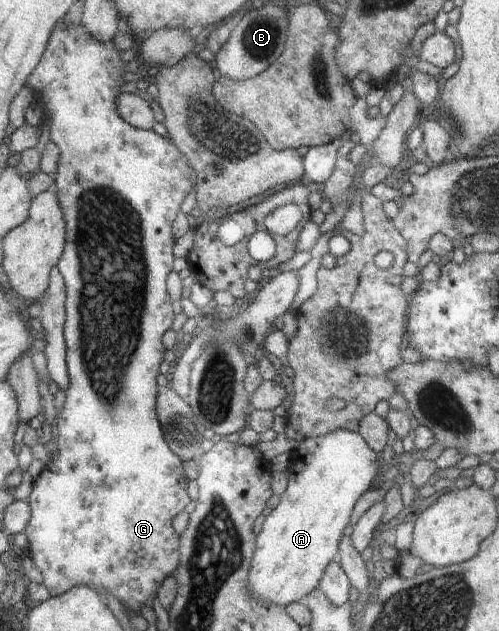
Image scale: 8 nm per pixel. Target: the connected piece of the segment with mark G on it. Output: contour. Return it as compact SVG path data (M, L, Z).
M61 19L55 27L52 37L48 42L47 49L40 59L33 74L29 77L29 85L33 88L33 97L46 112L46 119L51 119L50 139L57 145L60 151L57 171L54 182L58 187L56 195L59 197L60 206L63 208L64 222L67 224L67 238L64 245L64 253L56 268L61 272L66 287L66 300L64 310L66 318L64 321L64 338L66 341L66 366L70 384L66 387L66 401L59 417L57 437L59 457L57 460L49 461L41 471L41 475L33 483L33 489L28 497L32 507L32 519L28 529L23 533L27 535L30 556L37 569L42 573L43 583L50 590L50 597L55 597L71 590L76 585L86 585L101 594L113 593L128 608L140 613L141 603L151 605L151 597L157 593L157 587L161 581L175 573L180 565L179 561L179 535L173 531L171 521L173 517L183 511L189 503L187 497L188 479L183 471L183 461L168 446L163 437L161 425L157 421L157 373L159 365L163 361L163 347L161 337L167 333L173 321L173 307L171 299L167 295L166 279L173 267L173 237L171 237L171 223L175 221L179 213L179 205L183 199L195 190L198 179L195 179L195 170L187 161L187 156L175 147L170 138L164 138L154 130L142 130L133 127L120 116L116 99L121 92L121 74L125 71L127 63L121 61L125 51L120 51L112 41L97 41L89 32L80 25L74 25Z

